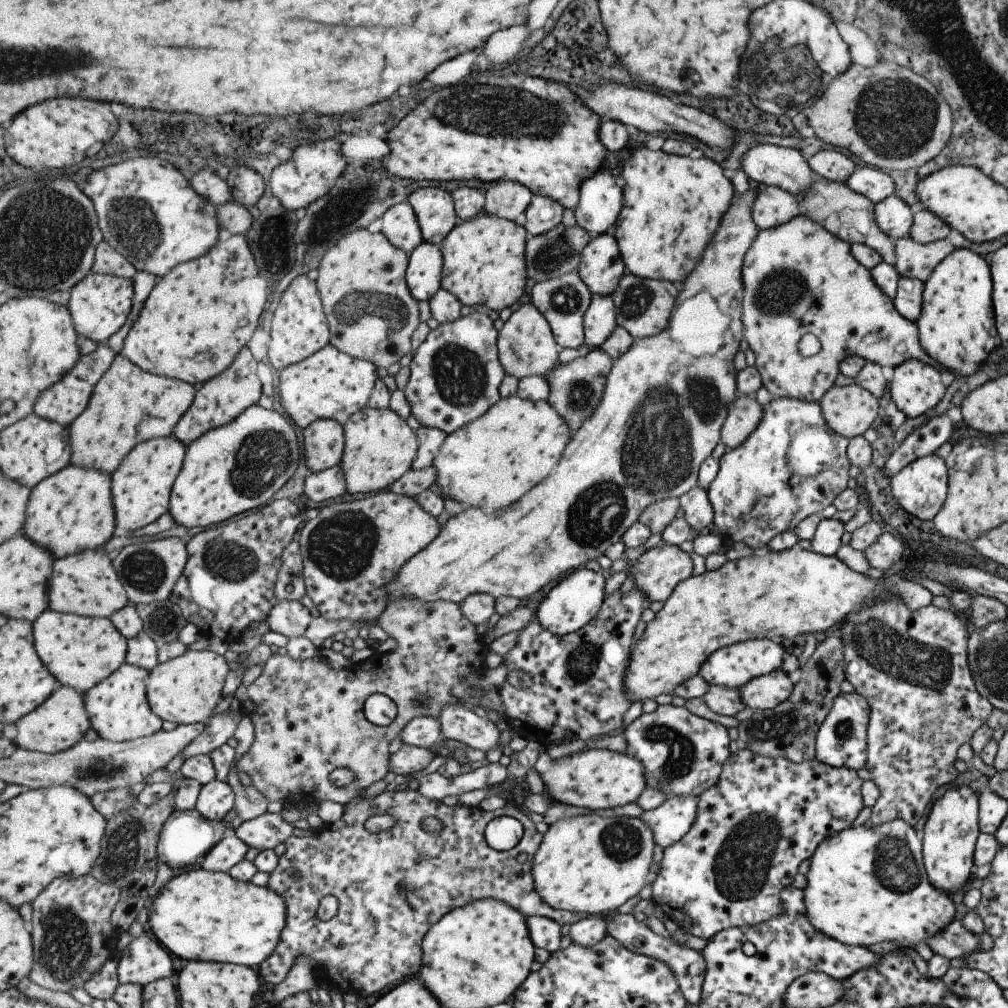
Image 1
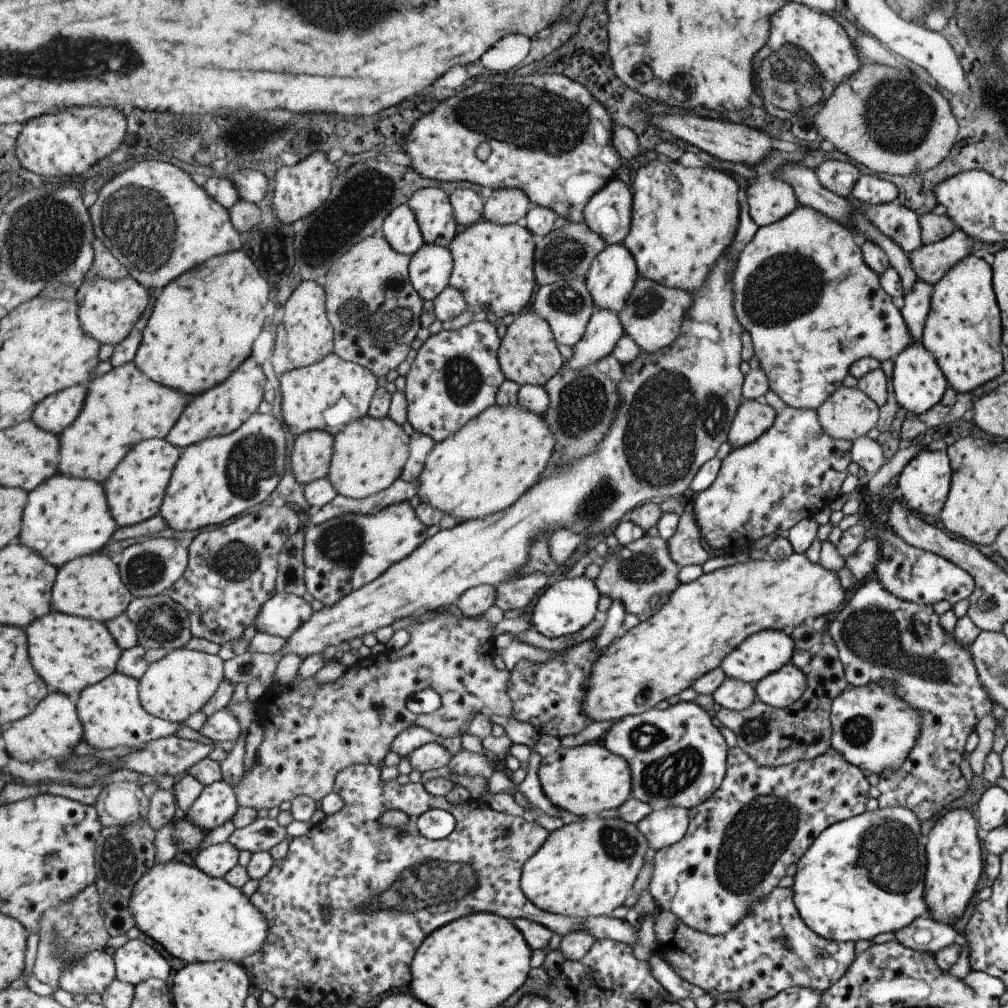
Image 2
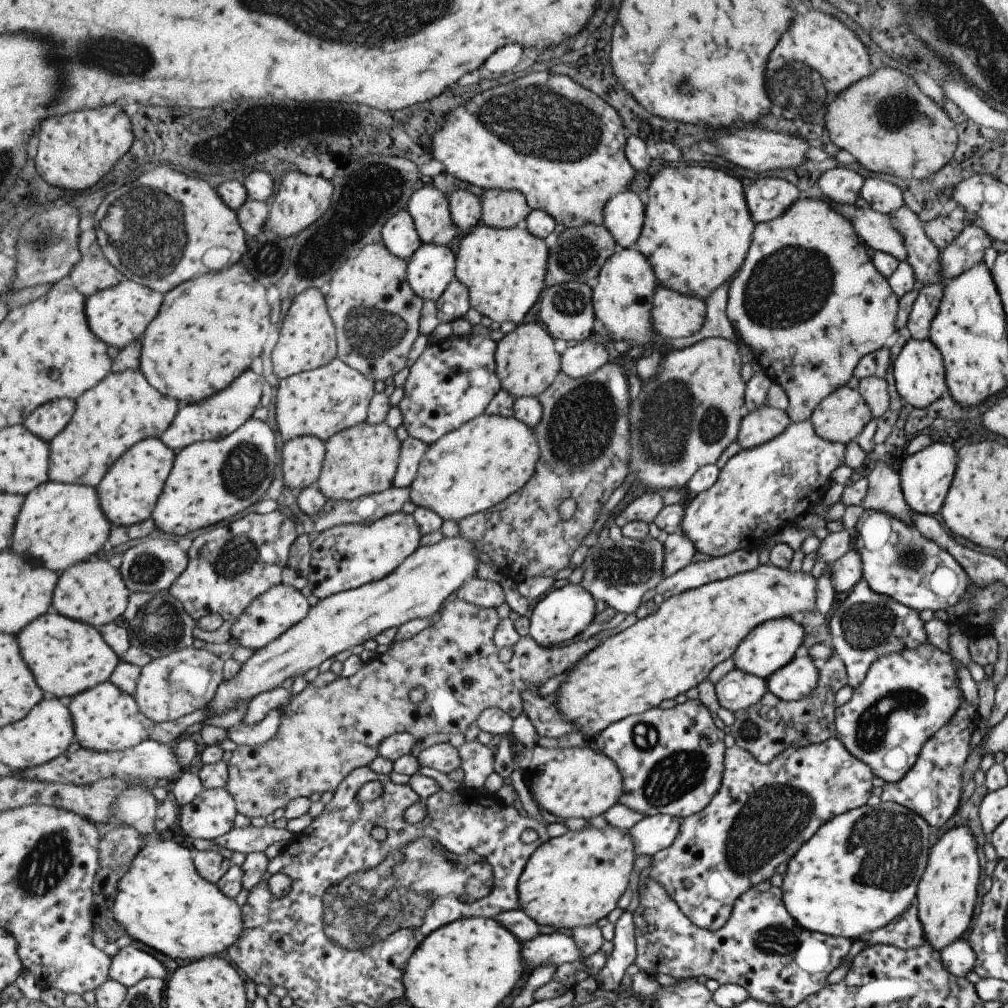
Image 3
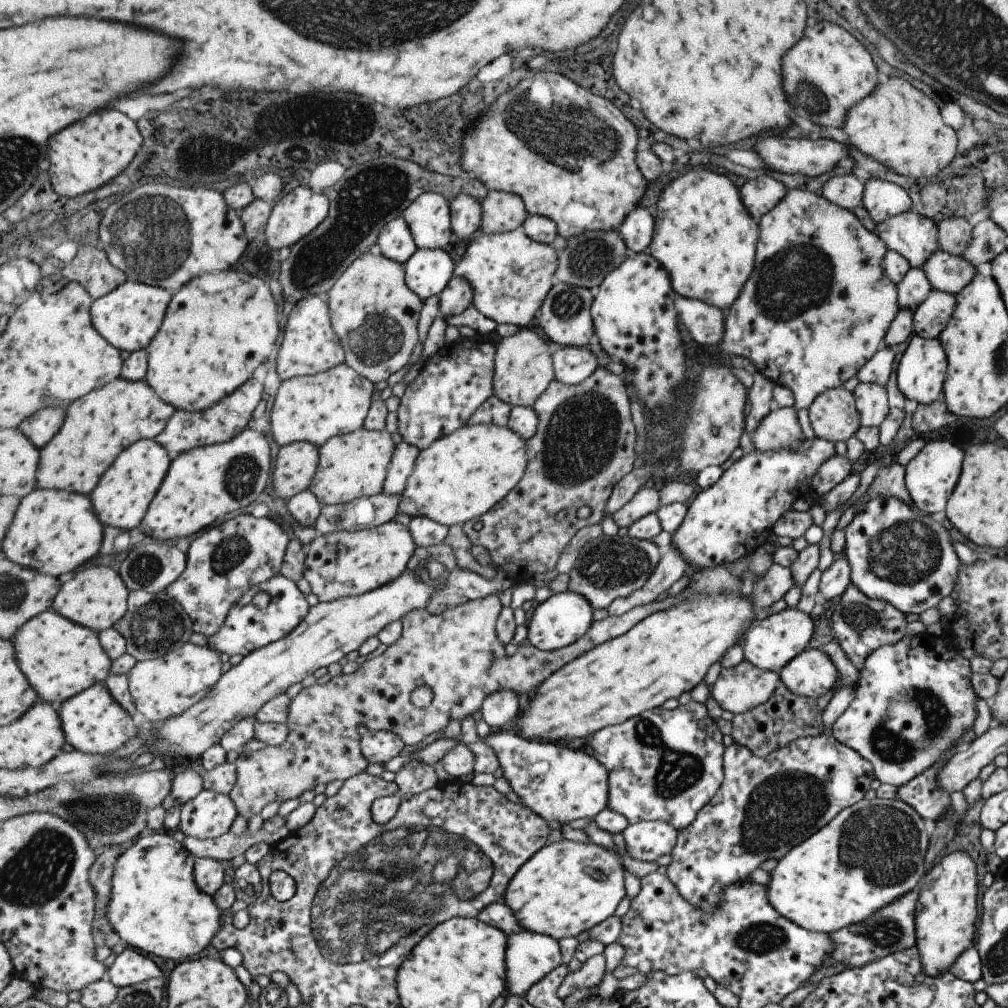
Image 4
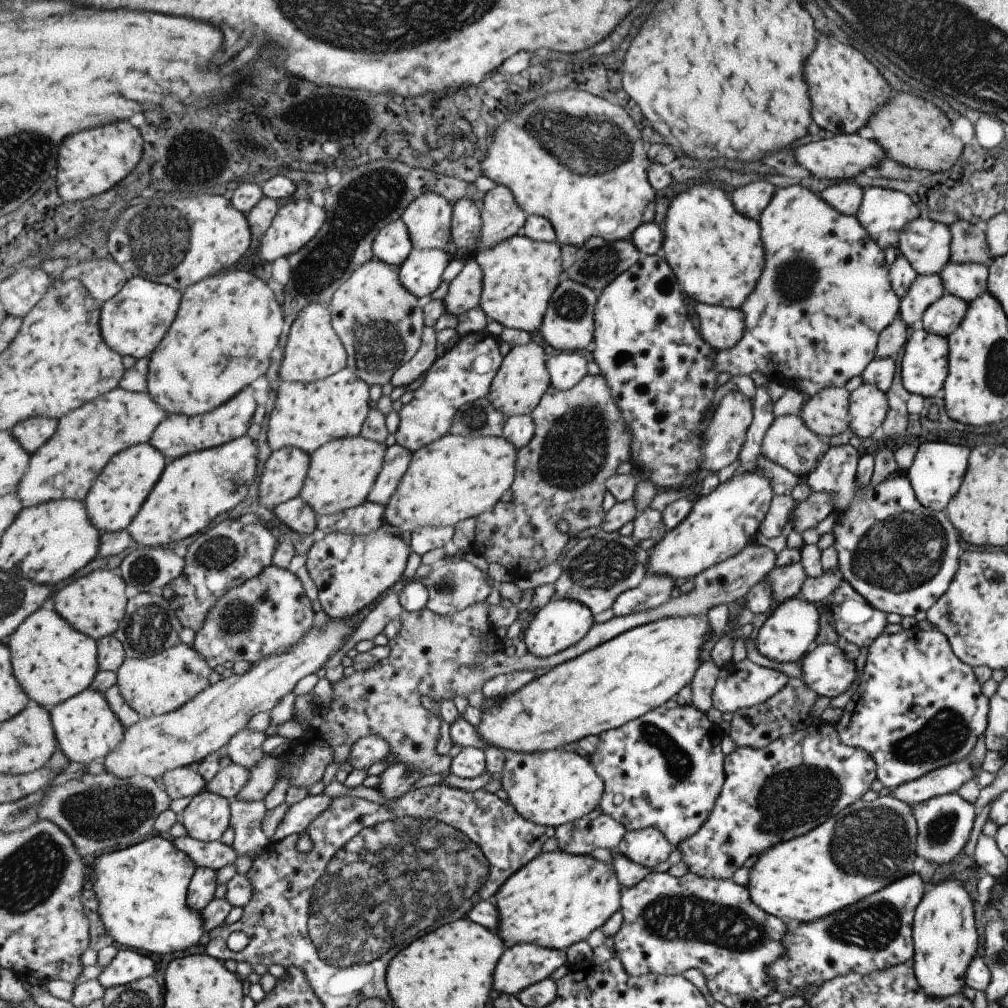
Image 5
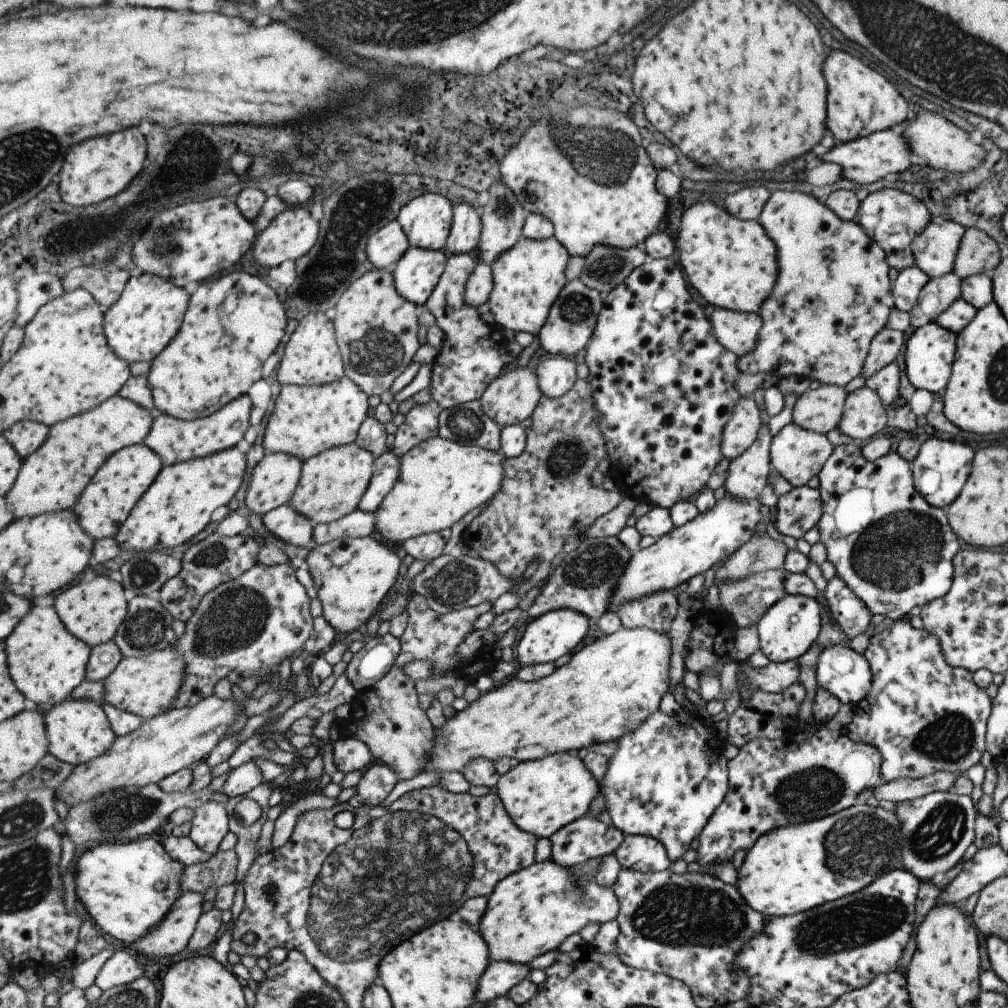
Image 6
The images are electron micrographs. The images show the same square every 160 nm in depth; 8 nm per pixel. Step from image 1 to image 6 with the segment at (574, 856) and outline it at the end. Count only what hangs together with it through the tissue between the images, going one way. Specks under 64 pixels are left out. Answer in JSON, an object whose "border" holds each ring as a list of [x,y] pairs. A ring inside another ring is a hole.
{"border":[[[555,860],[536,862],[507,876],[493,892],[489,906],[477,927],[488,941],[492,961],[531,964],[537,956],[558,950],[572,934],[589,923],[606,924],[618,919],[620,900],[611,886],[577,876],[573,868]]]}

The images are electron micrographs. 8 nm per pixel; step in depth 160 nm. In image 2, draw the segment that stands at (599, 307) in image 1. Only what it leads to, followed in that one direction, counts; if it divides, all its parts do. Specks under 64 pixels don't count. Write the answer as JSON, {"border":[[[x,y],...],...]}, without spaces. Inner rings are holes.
{"border":[[[596,306],[584,339],[573,348],[574,353],[566,360],[566,368],[581,370],[585,366],[598,364],[603,358],[612,355],[619,340],[625,336],[620,316]]]}

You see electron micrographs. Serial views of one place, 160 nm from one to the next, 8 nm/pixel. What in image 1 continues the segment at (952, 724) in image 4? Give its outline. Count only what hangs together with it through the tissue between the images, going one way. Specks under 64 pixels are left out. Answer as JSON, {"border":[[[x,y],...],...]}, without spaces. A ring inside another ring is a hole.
{"border":[[[839,693],[830,705],[829,713],[814,739],[813,756],[817,762],[833,768],[859,770],[865,767],[866,726],[868,724],[869,706],[863,696]]]}

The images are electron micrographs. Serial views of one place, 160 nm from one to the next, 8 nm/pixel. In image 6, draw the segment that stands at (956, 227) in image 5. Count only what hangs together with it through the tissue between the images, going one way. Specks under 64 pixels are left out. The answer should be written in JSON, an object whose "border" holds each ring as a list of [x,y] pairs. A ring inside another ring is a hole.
{"border":[[[968,228],[959,241],[951,273],[960,279],[979,273],[991,275],[999,261],[997,243],[985,232]]]}

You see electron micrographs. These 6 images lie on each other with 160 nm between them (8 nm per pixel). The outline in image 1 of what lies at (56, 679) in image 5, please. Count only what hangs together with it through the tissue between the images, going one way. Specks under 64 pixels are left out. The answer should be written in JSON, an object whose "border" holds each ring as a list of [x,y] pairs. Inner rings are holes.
{"border":[[[47,609],[34,620],[35,646],[41,660],[60,686],[86,693],[126,663],[128,638],[105,617],[84,617]]]}

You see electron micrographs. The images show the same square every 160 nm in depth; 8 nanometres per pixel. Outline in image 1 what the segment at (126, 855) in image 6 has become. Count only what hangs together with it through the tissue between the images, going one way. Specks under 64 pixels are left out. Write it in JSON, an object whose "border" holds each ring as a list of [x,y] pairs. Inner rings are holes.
{"border":[[[202,867],[171,878],[157,896],[153,894],[150,902],[152,933],[171,954],[188,962],[214,961],[259,968],[276,952],[277,944],[281,944],[281,936],[288,927],[288,902],[279,892],[267,886],[239,882],[229,873],[207,871]]]}

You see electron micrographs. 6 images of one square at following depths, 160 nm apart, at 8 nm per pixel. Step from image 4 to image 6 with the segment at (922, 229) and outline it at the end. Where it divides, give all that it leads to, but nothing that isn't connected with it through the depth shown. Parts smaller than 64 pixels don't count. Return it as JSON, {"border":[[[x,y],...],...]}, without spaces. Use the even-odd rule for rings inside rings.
{"border":[[[929,220],[910,244],[914,264],[928,277],[951,273],[965,227],[952,220],[935,224]]]}

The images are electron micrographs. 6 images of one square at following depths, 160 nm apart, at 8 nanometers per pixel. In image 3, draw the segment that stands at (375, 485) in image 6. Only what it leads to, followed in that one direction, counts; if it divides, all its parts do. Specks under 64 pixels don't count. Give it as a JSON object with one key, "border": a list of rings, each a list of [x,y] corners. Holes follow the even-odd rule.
{"border":[[[408,436],[402,442],[400,461],[394,478],[394,486],[409,488],[420,469],[421,461],[430,446],[422,440]]]}

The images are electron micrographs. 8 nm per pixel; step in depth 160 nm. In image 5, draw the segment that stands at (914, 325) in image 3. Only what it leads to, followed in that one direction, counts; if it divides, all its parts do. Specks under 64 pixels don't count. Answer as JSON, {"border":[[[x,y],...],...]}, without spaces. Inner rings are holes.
{"border":[[[945,293],[926,308],[918,326],[925,332],[946,337],[961,322],[967,305],[961,298]]]}

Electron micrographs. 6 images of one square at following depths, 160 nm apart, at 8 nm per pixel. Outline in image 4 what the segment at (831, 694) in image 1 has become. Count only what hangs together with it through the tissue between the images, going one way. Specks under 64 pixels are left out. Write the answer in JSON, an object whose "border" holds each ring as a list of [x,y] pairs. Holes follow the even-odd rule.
{"border":[[[779,680],[769,700],[749,710],[733,715],[731,738],[738,745],[748,748],[755,756],[766,757],[772,750],[785,746],[799,737],[812,737],[825,732],[821,723],[821,712],[832,697],[833,688],[824,695],[811,700],[810,697],[794,695]]]}

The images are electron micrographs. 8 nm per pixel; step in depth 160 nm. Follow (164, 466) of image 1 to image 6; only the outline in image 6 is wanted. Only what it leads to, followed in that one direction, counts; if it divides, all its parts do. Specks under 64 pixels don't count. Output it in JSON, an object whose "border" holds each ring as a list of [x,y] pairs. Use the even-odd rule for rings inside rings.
{"border":[[[144,443],[131,445],[116,452],[89,483],[75,510],[80,518],[81,526],[95,538],[101,540],[115,537],[124,526],[125,521],[135,510],[137,503],[144,498],[149,488],[156,483],[158,476],[164,470],[164,461]]]}

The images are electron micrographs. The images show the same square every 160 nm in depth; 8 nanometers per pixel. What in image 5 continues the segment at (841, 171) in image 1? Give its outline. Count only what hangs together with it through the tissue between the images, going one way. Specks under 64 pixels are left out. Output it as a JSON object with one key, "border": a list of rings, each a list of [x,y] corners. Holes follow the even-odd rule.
{"border":[[[845,180],[826,187],[818,196],[843,216],[855,216],[861,204],[862,192],[862,188],[855,183],[850,184],[849,180]]]}

